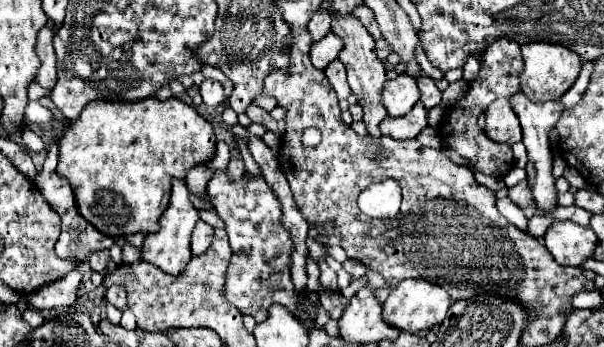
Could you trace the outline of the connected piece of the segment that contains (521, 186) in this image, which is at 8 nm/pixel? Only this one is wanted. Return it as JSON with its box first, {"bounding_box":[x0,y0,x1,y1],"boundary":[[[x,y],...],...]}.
{"bounding_box":[510,179,536,219],"boundary":[[[526,179],[520,181],[518,185],[514,185],[510,189],[510,199],[524,209],[524,213],[526,213],[528,219],[536,213],[536,203],[534,203],[534,199],[530,199],[530,187],[528,187]]]}

